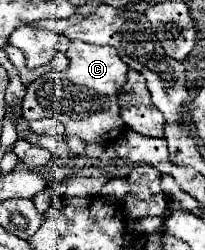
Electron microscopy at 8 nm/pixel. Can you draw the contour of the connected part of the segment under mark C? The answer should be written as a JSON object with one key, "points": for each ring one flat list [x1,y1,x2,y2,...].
{"points":[[70,42,66,52,70,64,64,72,40,76,26,88,22,116,32,122,38,118,58,118,66,126,68,136,78,136,84,142,110,144,124,132,116,92,124,86,128,66,120,60,114,46,96,46,86,42]]}

